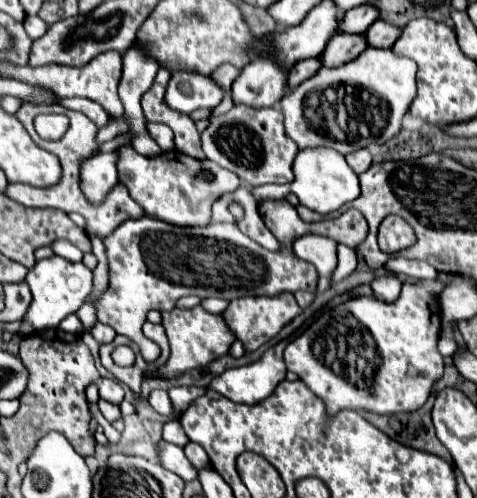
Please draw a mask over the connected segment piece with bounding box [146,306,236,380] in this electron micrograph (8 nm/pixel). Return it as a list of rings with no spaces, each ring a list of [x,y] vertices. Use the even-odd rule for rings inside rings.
[[[196,306],[192,310],[162,312],[162,326],[164,326],[168,342],[170,342],[170,358],[160,370],[154,370],[152,374],[146,374],[146,378],[172,380],[172,378],[178,378],[178,376],[182,376],[190,370],[204,368],[210,362],[214,362],[216,358],[228,354],[232,342],[236,340],[236,336],[232,334],[228,324],[224,322],[222,314],[210,314],[202,306]]]

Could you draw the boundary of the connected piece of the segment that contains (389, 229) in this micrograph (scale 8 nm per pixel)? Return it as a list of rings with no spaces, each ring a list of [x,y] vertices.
[[[386,216],[380,224],[378,244],[384,252],[394,254],[394,252],[414,244],[414,230],[400,216]]]

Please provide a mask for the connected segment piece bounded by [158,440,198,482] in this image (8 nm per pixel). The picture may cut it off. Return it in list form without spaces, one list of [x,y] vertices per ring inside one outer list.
[[[160,442],[158,444],[158,452],[160,452],[160,462],[164,468],[168,468],[170,472],[178,474],[184,482],[196,480],[198,470],[188,462],[188,458],[184,456],[184,450],[180,446],[174,446],[170,442]]]

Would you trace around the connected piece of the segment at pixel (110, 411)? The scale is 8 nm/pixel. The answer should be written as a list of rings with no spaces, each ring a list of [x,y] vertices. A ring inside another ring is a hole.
[[[100,400],[100,402],[98,402],[98,408],[100,408],[102,416],[104,416],[108,422],[114,422],[114,420],[120,418],[120,408],[118,408],[116,404],[110,404],[110,402],[106,402],[106,400]]]

